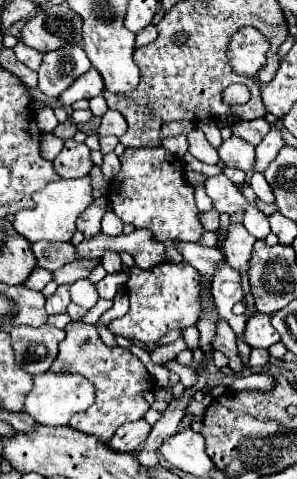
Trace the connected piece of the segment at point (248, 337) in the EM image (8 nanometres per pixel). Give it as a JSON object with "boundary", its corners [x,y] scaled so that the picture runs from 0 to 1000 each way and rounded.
{"boundary":[[[855,658],[828,670],[828,687],[822,687],[822,712],[842,724],[889,724],[902,729],[909,720],[943,712],[943,699],[929,695],[929,687],[909,674],[909,658]]]}

